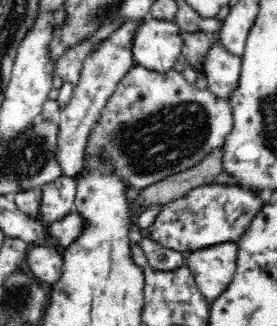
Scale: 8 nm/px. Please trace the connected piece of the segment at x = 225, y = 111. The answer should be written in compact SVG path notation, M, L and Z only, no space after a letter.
M136 64L118 82L114 94L106 102L100 121L88 136L84 152L107 152L116 163L118 172L132 189L144 189L159 180L197 165L213 148L224 145L234 131L235 121L230 101L198 89L184 76L172 69L170 72L151 71Z

